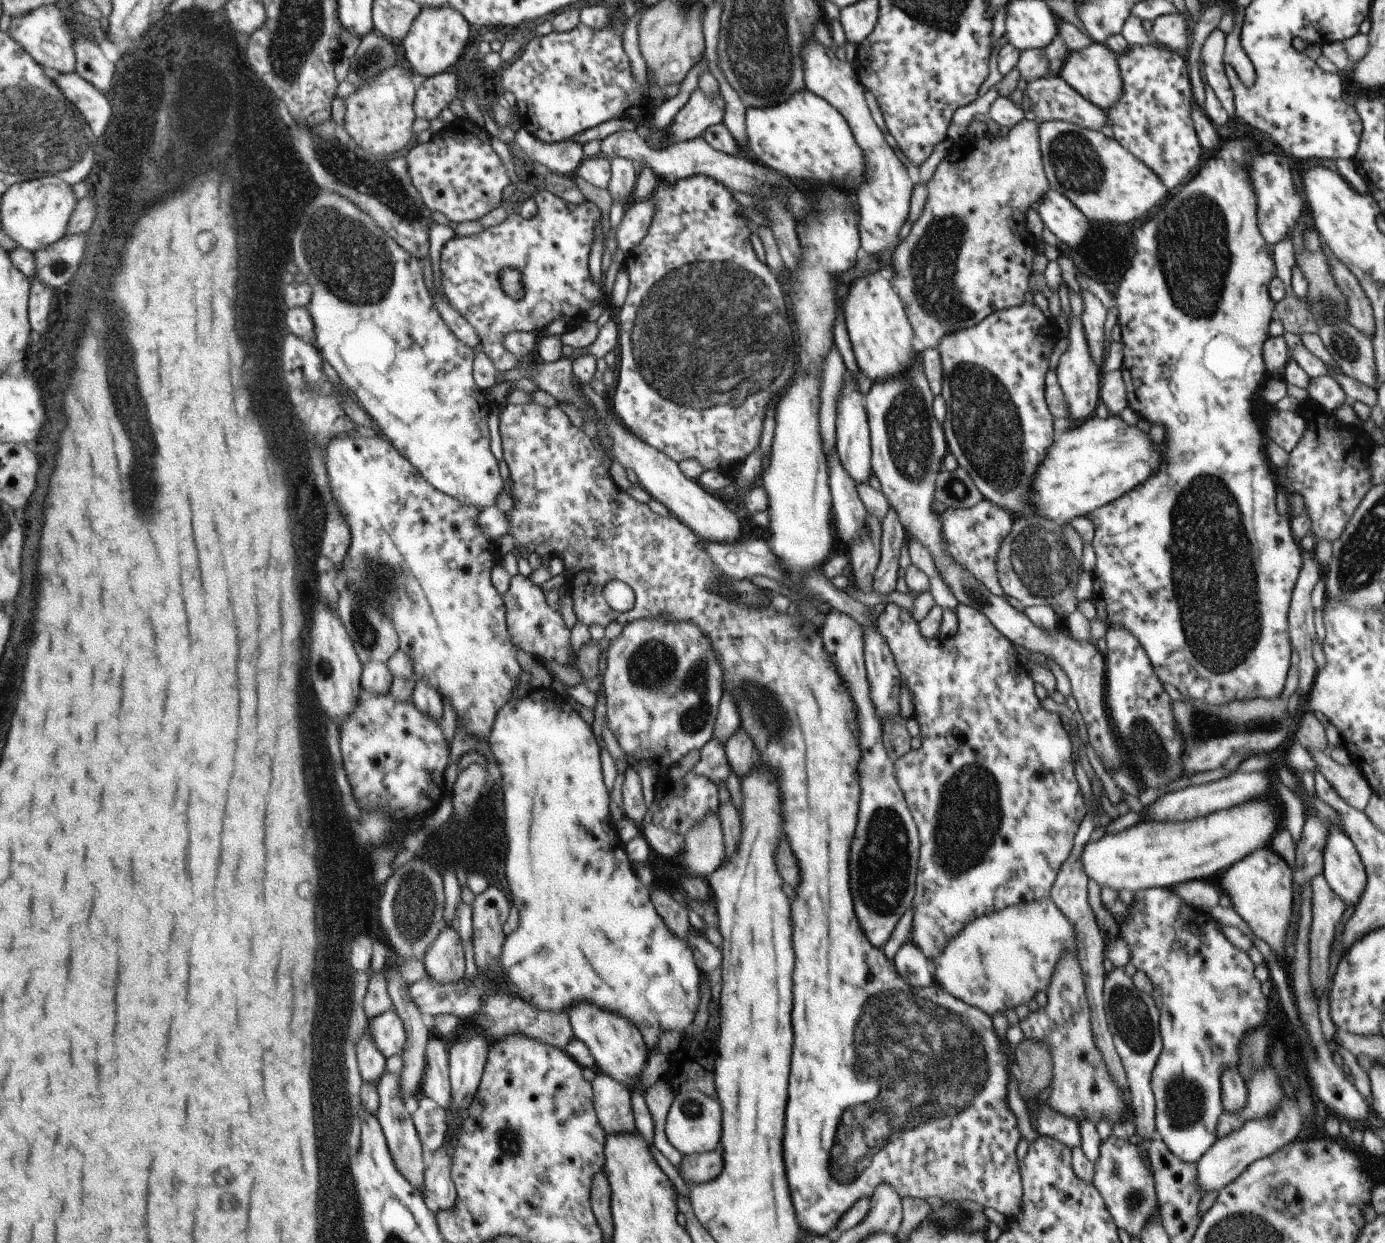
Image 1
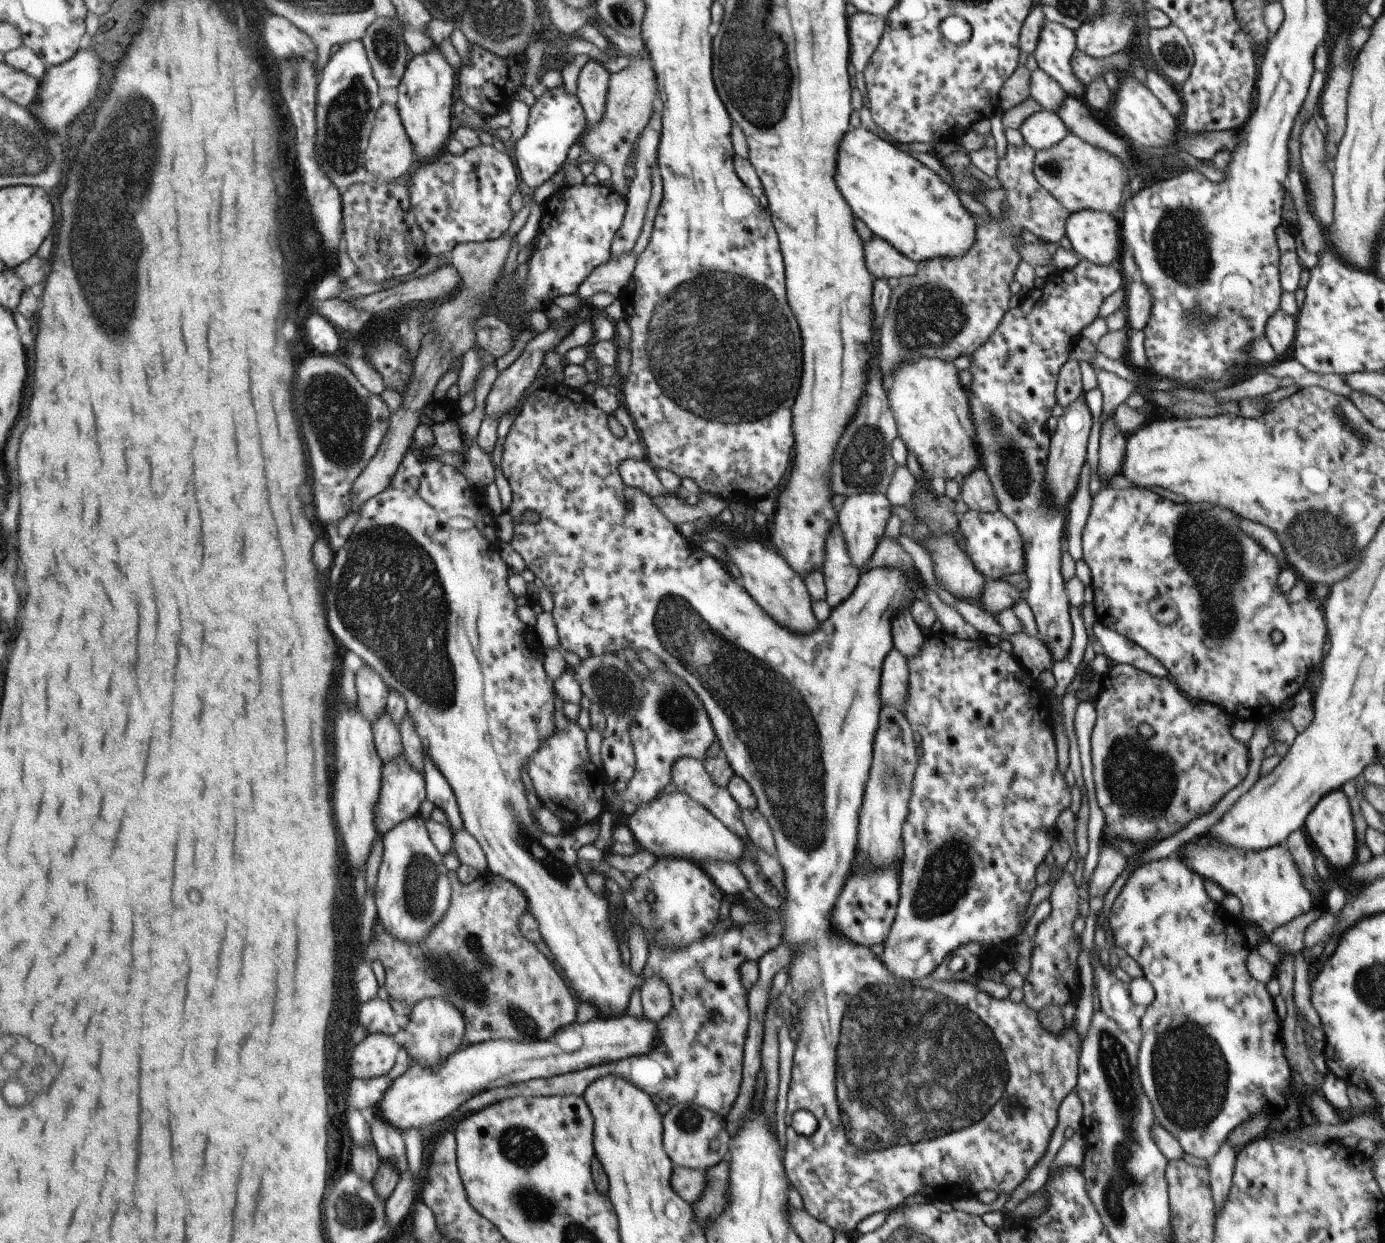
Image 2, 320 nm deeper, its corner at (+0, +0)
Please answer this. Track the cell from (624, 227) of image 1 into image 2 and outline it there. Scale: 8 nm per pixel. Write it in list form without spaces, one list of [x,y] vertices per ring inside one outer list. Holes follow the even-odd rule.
[[[631,251],[617,259],[609,258],[606,263],[596,266],[584,281],[579,283],[576,295],[581,301],[591,298],[597,292],[609,292],[617,298],[631,276],[635,259]]]

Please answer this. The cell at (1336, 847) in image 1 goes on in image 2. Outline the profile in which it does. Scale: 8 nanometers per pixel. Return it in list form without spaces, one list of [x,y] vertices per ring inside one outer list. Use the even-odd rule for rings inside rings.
[[[1341,789],[1328,792],[1318,800],[1318,803],[1306,816],[1306,822],[1303,823],[1312,843],[1320,851],[1324,860],[1341,873],[1353,864],[1356,854],[1354,826],[1347,799]]]

